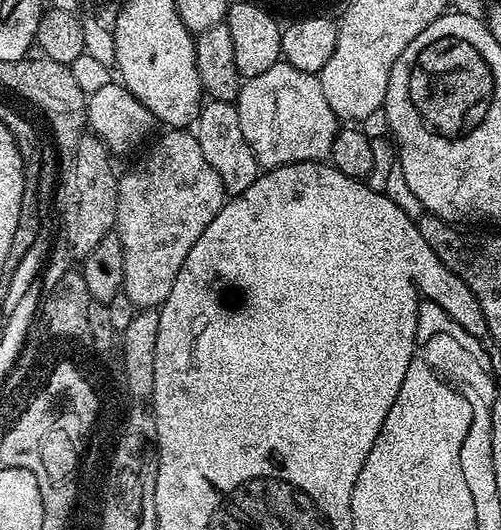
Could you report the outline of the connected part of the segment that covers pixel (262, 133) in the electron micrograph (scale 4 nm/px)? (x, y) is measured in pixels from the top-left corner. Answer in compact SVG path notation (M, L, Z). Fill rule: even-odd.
M281 59L262 75L246 78L234 104L241 119L245 143L249 143L264 170L330 158L333 139L341 122L333 107L329 107L316 74L297 71L297 67Z

